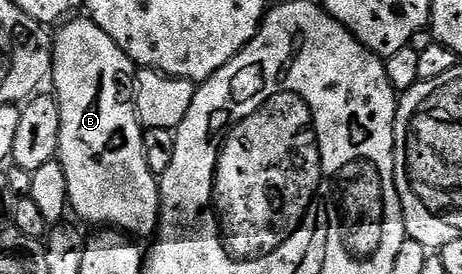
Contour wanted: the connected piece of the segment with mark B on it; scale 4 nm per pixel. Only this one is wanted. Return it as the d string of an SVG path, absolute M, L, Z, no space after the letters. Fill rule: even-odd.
M78 18L67 19L52 36L52 92L60 110L60 146L56 159L64 170L64 182L68 182L69 211L90 224L102 224L98 226L123 234L153 233L158 226L158 210L162 207L158 193L160 180L148 170L148 160L144 158L144 129L131 103L128 82L133 81L136 66L93 20L74 19Z

